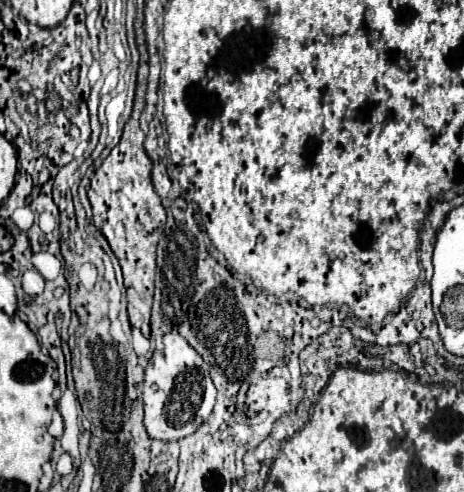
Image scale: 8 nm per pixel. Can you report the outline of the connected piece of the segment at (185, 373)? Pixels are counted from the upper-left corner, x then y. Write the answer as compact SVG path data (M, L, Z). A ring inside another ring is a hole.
M172 330L164 336L162 348L152 354L144 376L144 426L148 436L156 440L180 440L196 432L208 420L214 400L216 388L208 366L178 330Z

